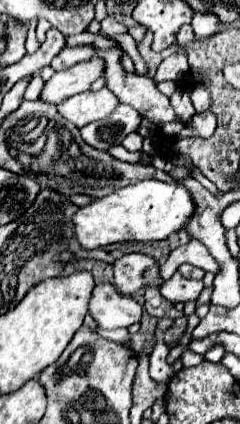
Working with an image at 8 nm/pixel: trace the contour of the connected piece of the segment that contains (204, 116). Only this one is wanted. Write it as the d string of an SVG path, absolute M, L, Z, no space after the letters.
M211 111L193 115L189 123L189 127L183 128L175 135L176 138L205 137L207 139L207 137L211 137L215 133L215 127L217 127L217 119L215 119L215 115Z

